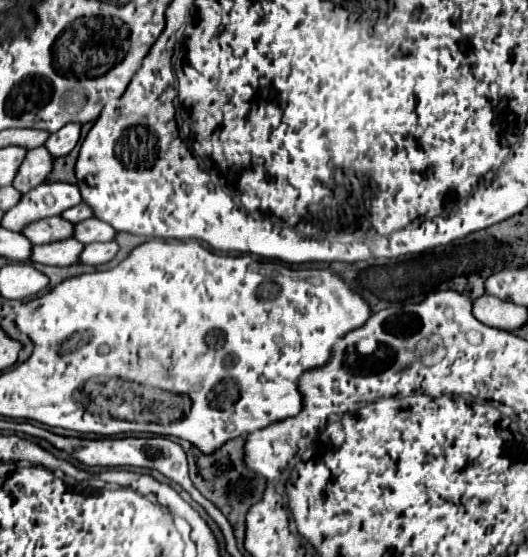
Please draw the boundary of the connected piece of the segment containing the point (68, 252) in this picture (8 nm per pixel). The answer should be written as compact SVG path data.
M68 237L66 241L34 245L34 253L30 255L30 261L42 263L42 265L66 267L66 265L78 263L78 257L80 257L82 249L84 249L82 243L74 241L74 237Z

